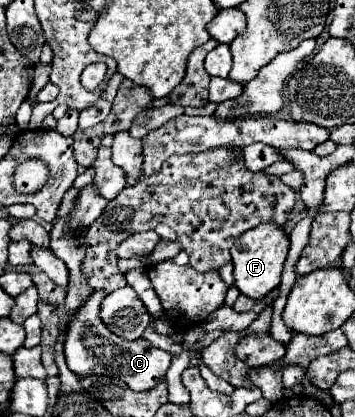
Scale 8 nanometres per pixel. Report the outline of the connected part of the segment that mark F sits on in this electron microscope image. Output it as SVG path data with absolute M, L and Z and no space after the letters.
M273 221L257 225L255 229L249 229L243 235L239 235L233 249L231 249L233 265L235 265L233 275L235 275L237 289L251 299L261 299L269 291L279 287L283 263L287 259L287 251L289 251L289 235L285 233L285 229L277 227Z

